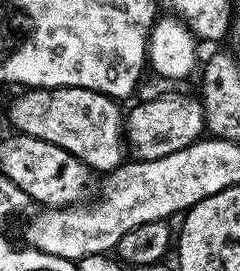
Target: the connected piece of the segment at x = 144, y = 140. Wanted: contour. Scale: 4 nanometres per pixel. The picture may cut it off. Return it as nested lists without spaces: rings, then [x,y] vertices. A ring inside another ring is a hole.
[[[166,94],[163,98],[150,98],[139,106],[134,106],[124,118],[124,129],[127,143],[132,147],[139,159],[156,160],[164,156],[172,156],[172,152],[180,152],[203,137],[206,130],[206,110],[197,97],[189,98],[186,94]]]

